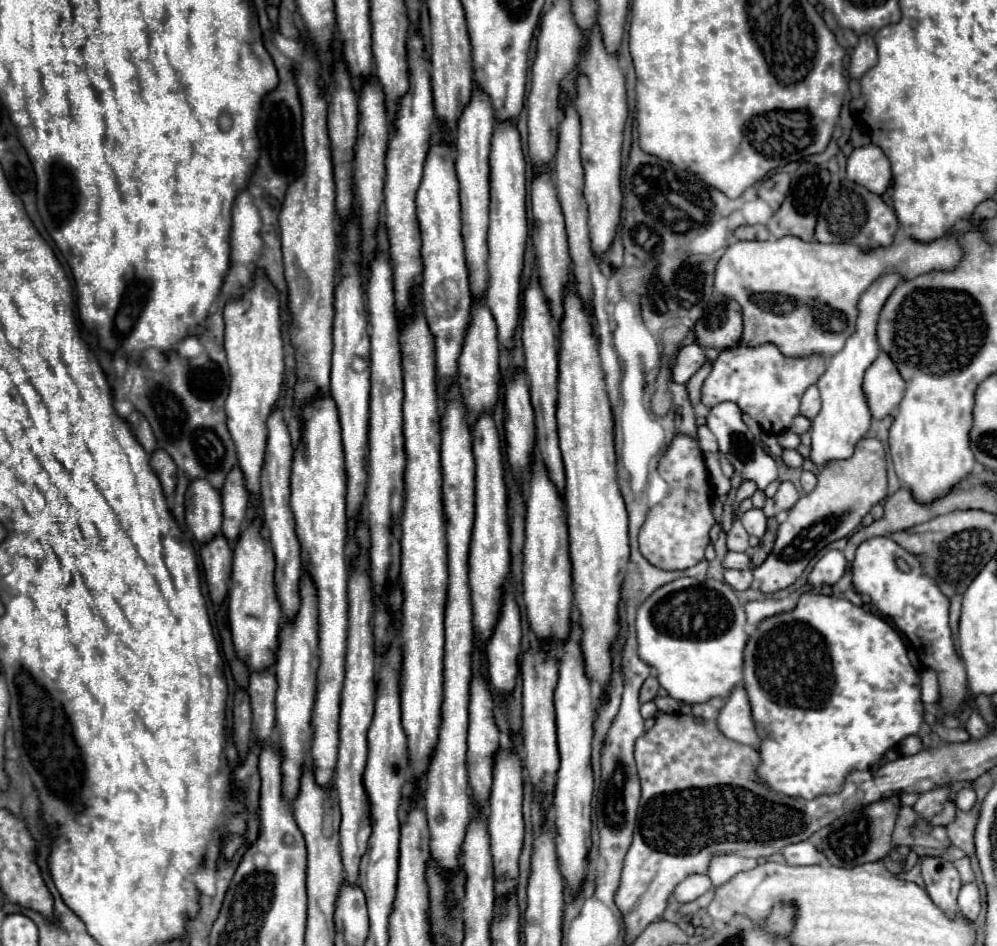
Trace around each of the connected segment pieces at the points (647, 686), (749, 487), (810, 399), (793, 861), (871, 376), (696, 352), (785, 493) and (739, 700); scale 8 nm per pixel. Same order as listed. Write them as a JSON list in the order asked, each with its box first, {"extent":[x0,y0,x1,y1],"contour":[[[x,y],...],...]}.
[{"extent":[639,677,659,703],"contour":[[[649,677],[643,687],[641,687],[641,693],[639,693],[639,701],[641,703],[647,703],[647,701],[653,701],[653,697],[657,695],[657,689],[659,689],[659,683],[655,677]]]},{"extent":[733,480,757,514],"contour":[[[746,480],[745,482],[743,482],[743,484],[740,486],[739,490],[737,491],[735,501],[733,504],[734,514],[737,513],[740,503],[744,499],[752,496],[756,490],[757,490],[757,485],[755,484],[754,481]]]},{"extent":[801,385,821,419],"contour":[[[811,385],[803,397],[801,397],[801,415],[807,419],[813,419],[821,411],[821,397],[817,385]]]},{"extent":[781,841,825,865],"contour":[[[809,841],[787,845],[781,853],[789,865],[815,865],[825,861],[825,857]]]},{"extent":[863,351,905,419],"contour":[[[881,351],[871,367],[865,371],[863,391],[869,399],[869,409],[875,419],[887,417],[901,403],[905,381],[901,373],[897,373],[893,359],[885,351]]]},{"extent":[671,343,705,383],"contour":[[[697,343],[683,347],[675,359],[673,369],[671,369],[673,381],[687,383],[691,379],[691,375],[695,375],[703,363],[705,363],[705,353]]]},{"extent":[773,481,799,511],"contour":[[[783,481],[781,487],[779,487],[779,491],[777,491],[777,495],[775,495],[773,499],[775,499],[777,511],[787,511],[787,509],[791,509],[791,507],[797,503],[799,493],[797,493],[797,489],[793,487],[793,483]]]},{"extent":[717,683,759,747],"contour":[[[741,683],[725,699],[725,705],[717,717],[717,725],[725,737],[737,743],[751,745],[751,747],[759,745],[759,737],[755,733],[755,725],[751,719],[749,699]]]}]

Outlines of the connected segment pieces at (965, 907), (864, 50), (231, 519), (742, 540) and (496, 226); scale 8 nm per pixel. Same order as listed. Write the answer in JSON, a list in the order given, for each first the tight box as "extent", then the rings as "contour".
[{"extent":[959,883,981,925],"contour":[[[967,883],[967,885],[961,887],[959,909],[961,909],[965,921],[969,921],[969,925],[977,919],[977,915],[981,911],[981,901],[979,901],[979,889],[977,889],[975,883]]]},{"extent":[849,35,877,79],"contour":[[[861,35],[859,45],[851,53],[851,65],[849,65],[849,75],[853,79],[861,79],[867,69],[871,69],[877,63],[877,47],[873,43],[873,37]]]},{"extent":[221,465,249,541],"contour":[[[235,465],[221,489],[223,493],[223,535],[229,541],[235,541],[242,532],[245,523],[245,509],[249,505],[249,489],[245,485],[245,475]]]},{"extent":[727,518,749,551],"contour":[[[737,518],[731,531],[727,533],[727,549],[729,551],[747,551],[749,549],[749,535],[743,529],[740,518]]]},{"extent":[487,119,527,347],"contour":[[[497,119],[491,137],[491,205],[489,205],[489,285],[487,305],[497,323],[497,337],[501,347],[511,347],[513,331],[519,319],[519,277],[523,269],[525,241],[527,241],[527,217],[525,217],[525,157],[521,149],[521,137],[513,119]]]}]

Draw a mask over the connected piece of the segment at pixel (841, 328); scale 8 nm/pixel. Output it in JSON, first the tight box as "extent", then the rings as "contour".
{"extent":[715,237,961,357],"contour":[[[781,237],[767,241],[737,241],[727,247],[723,257],[715,267],[715,289],[737,301],[743,313],[743,335],[741,343],[749,347],[773,343],[785,357],[811,357],[823,355],[833,357],[839,353],[847,341],[847,337],[855,331],[857,319],[857,301],[869,285],[881,277],[881,273],[899,271],[905,279],[913,279],[921,273],[929,273],[935,269],[947,271],[957,267],[961,259],[961,245],[957,237],[941,237],[933,243],[919,243],[913,239],[901,239],[891,247],[881,247],[875,251],[861,251],[855,245],[847,243],[831,243],[823,245],[819,241],[803,241],[799,237]]]}

